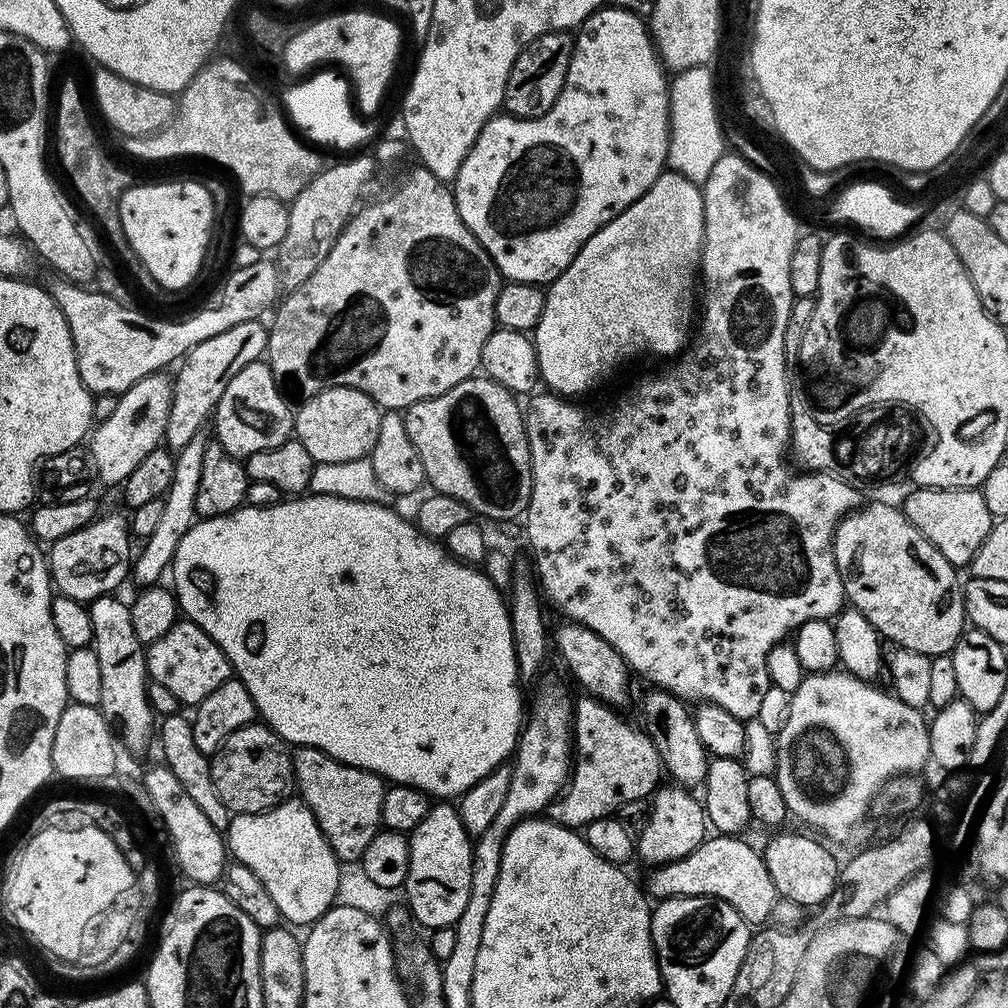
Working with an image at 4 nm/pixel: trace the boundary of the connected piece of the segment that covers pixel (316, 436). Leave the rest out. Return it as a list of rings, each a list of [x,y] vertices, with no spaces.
[[[327,388],[307,397],[294,412],[294,436],[306,446],[310,458],[322,462],[354,462],[365,459],[378,442],[382,409],[362,390]]]

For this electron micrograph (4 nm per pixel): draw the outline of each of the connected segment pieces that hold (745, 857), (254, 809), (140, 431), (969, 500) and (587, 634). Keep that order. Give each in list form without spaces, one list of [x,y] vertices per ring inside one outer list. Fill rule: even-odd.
[[[712,834],[690,854],[669,864],[653,867],[649,871],[652,873],[642,880],[647,895],[656,896],[657,901],[669,900],[672,896],[712,896],[734,906],[748,925],[763,925],[769,919],[778,895],[763,855],[740,839],[744,838]]]
[[[253,722],[242,726],[242,730],[234,730],[210,759],[218,798],[222,798],[234,814],[268,812],[293,795],[296,771],[292,769],[292,752],[284,739],[263,722]]]
[[[150,375],[130,386],[119,394],[114,414],[99,421],[91,429],[86,448],[97,481],[100,479],[108,486],[121,485],[139,462],[161,445],[172,401],[172,380],[164,376],[166,375]]]
[[[913,487],[912,493],[902,503],[902,510],[910,518],[910,522],[927,538],[954,566],[968,566],[971,564],[978,546],[990,534],[994,517],[990,510],[986,510],[986,498],[980,488],[918,488]]]
[[[560,622],[556,632],[554,628],[554,652],[568,663],[568,672],[584,687],[583,691],[595,700],[601,700],[604,704],[611,704],[613,708],[623,709],[623,704],[628,700],[628,676],[630,669],[628,664],[594,630],[590,630],[581,624]]]

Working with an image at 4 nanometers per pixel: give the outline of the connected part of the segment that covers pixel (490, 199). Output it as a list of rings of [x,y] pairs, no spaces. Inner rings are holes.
[[[605,6],[590,14],[584,19],[584,23],[578,29],[579,35],[575,37],[576,45],[572,51],[572,61],[570,70],[566,70],[566,82],[564,89],[558,94],[554,106],[546,110],[533,120],[524,120],[520,116],[509,116],[507,114],[497,114],[482,126],[474,146],[466,154],[466,158],[458,166],[458,174],[454,181],[454,195],[458,214],[462,214],[462,222],[478,238],[478,242],[490,254],[490,258],[495,262],[496,268],[500,271],[501,277],[505,281],[513,284],[534,284],[537,286],[547,286],[552,281],[559,278],[562,270],[574,262],[578,250],[588,239],[594,235],[606,222],[610,222],[622,210],[630,207],[665,171],[668,163],[668,111],[670,110],[670,98],[668,89],[670,87],[670,76],[664,66],[664,61],[656,52],[656,43],[652,41],[652,33],[649,25],[636,12],[631,12],[628,8],[611,8]]]

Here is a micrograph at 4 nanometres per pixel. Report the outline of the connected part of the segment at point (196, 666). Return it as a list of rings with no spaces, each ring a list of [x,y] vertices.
[[[187,618],[177,620],[174,626],[170,626],[168,633],[158,638],[158,642],[147,645],[146,655],[151,683],[166,686],[166,690],[170,690],[170,694],[174,694],[174,698],[178,698],[184,706],[201,704],[233,675],[232,663],[218,642],[214,642],[206,630]]]

